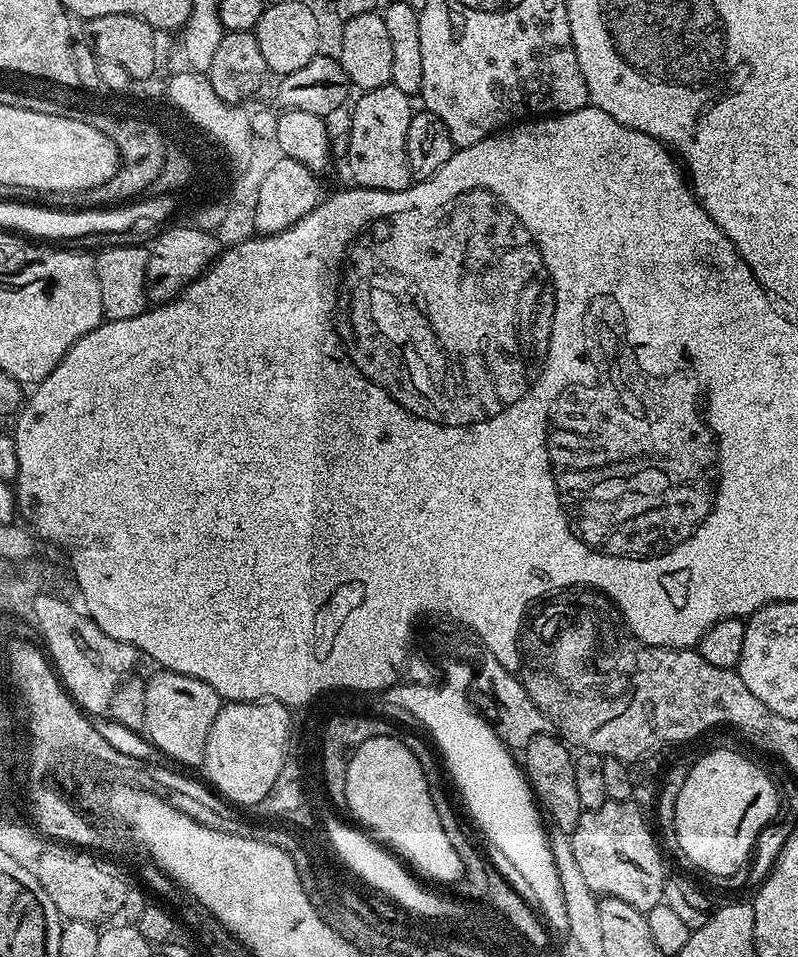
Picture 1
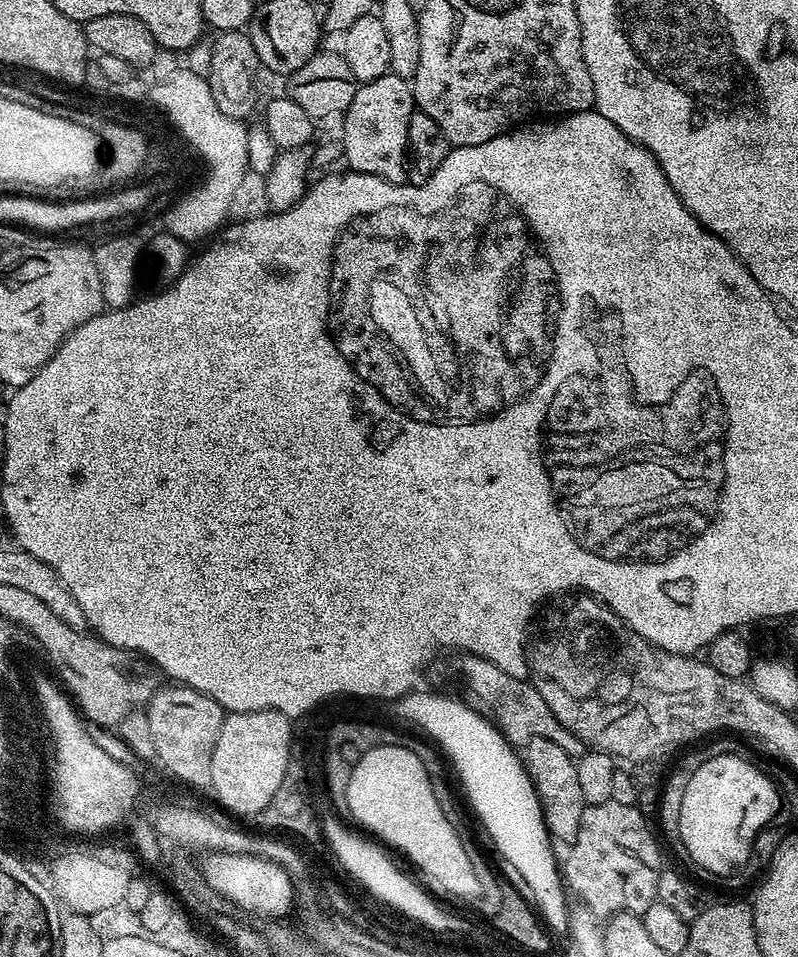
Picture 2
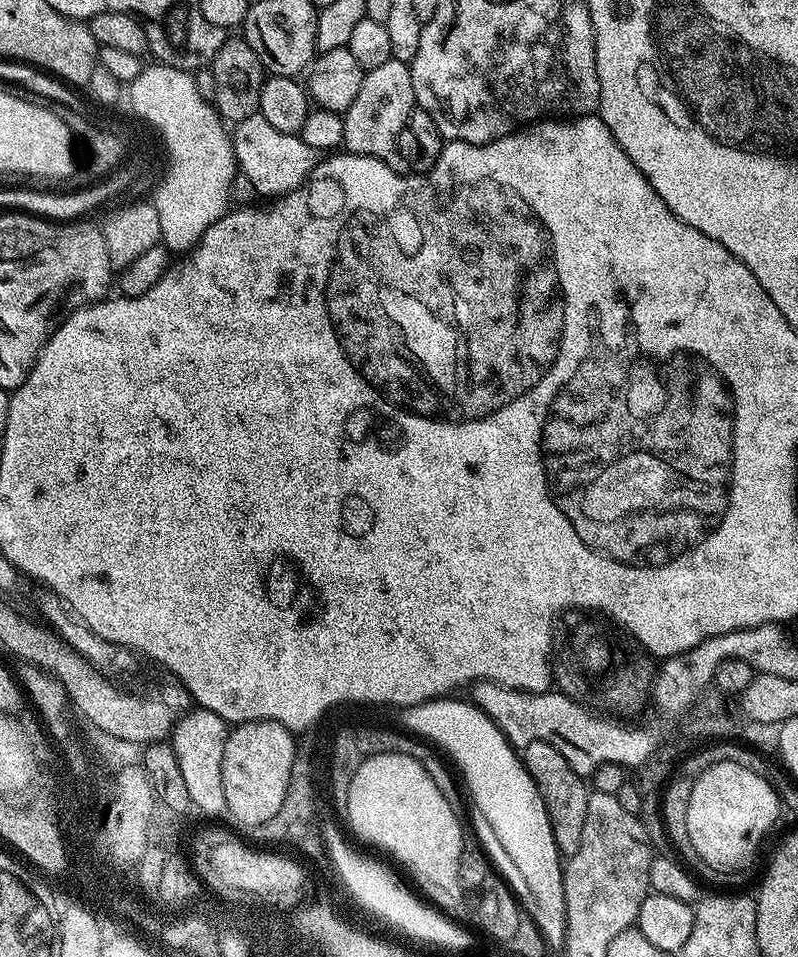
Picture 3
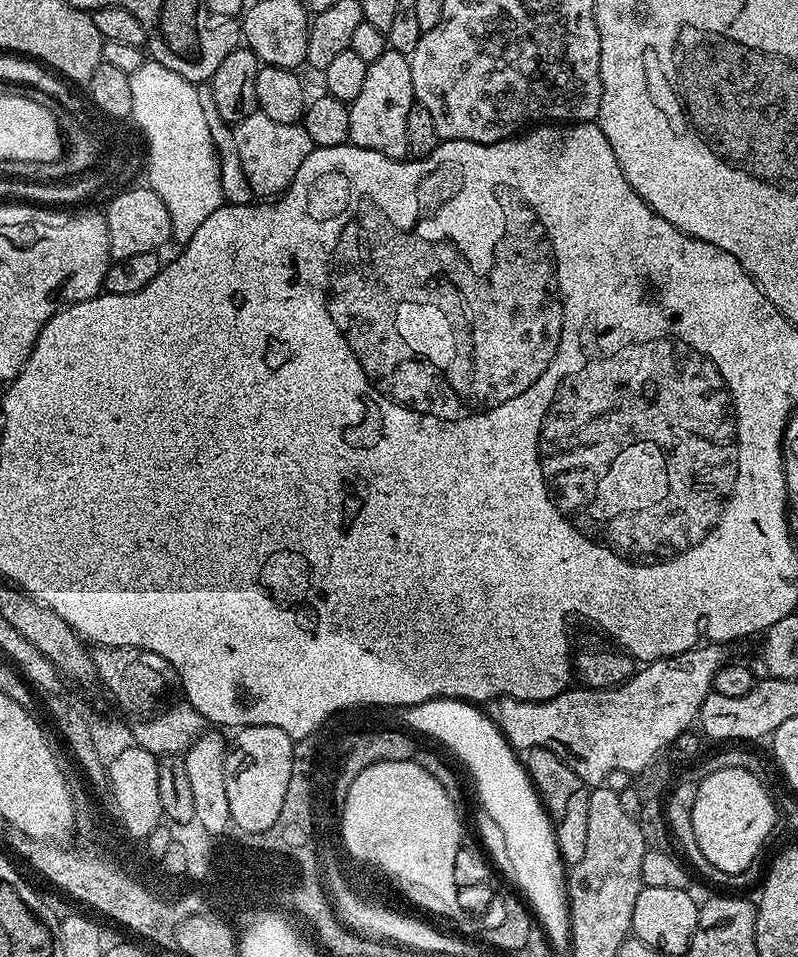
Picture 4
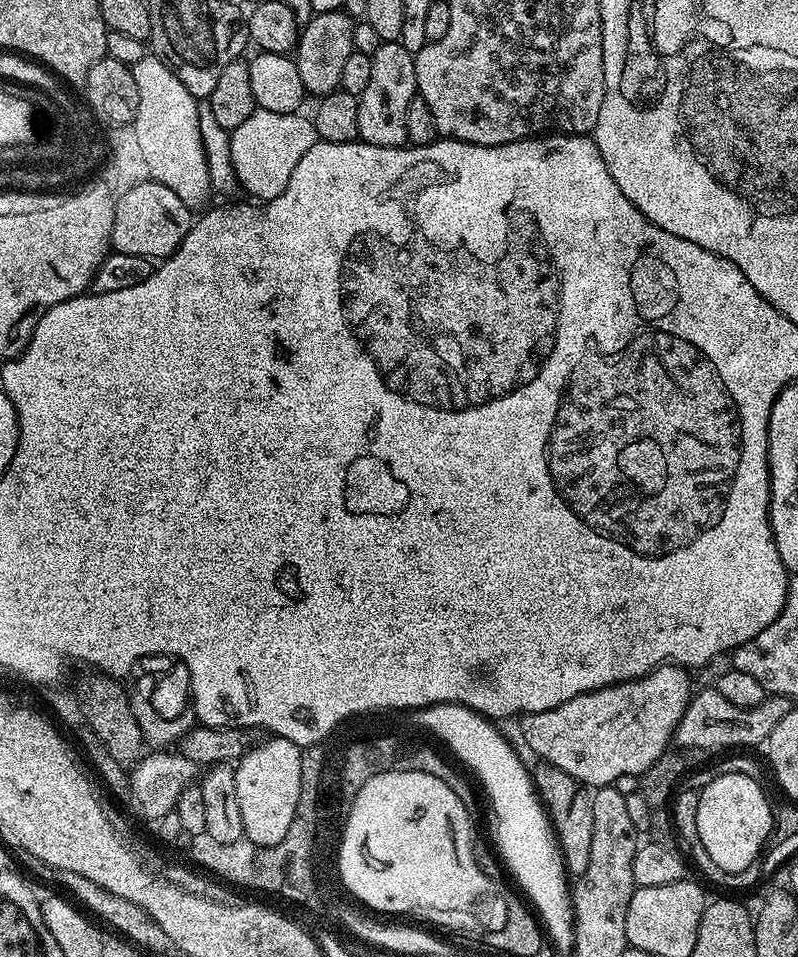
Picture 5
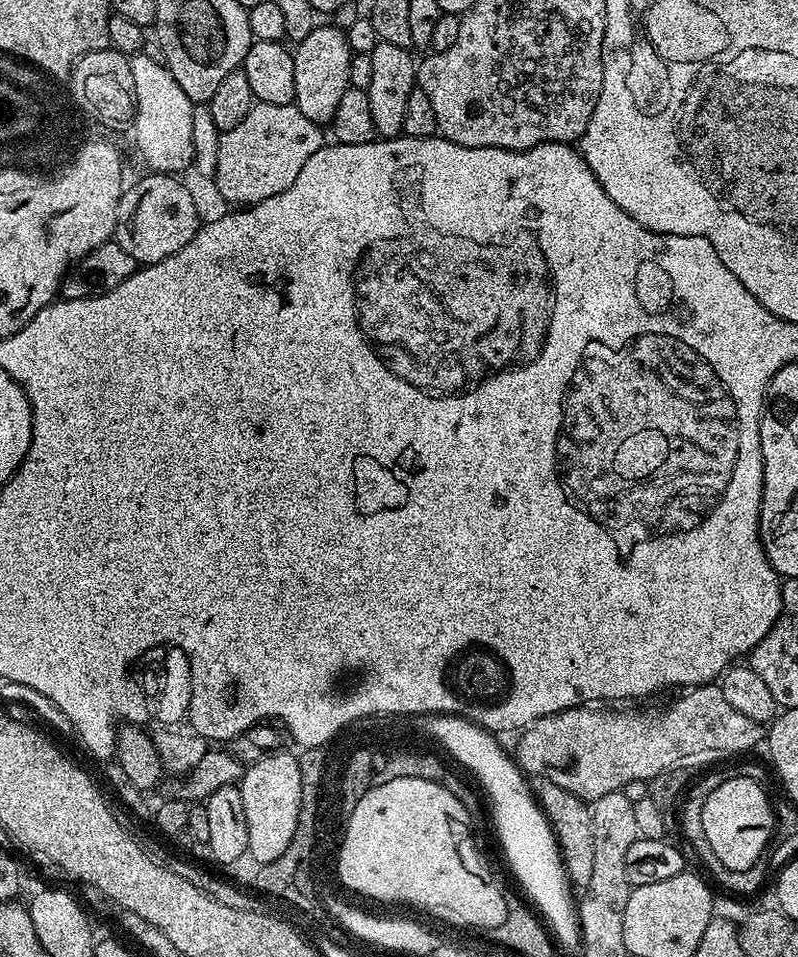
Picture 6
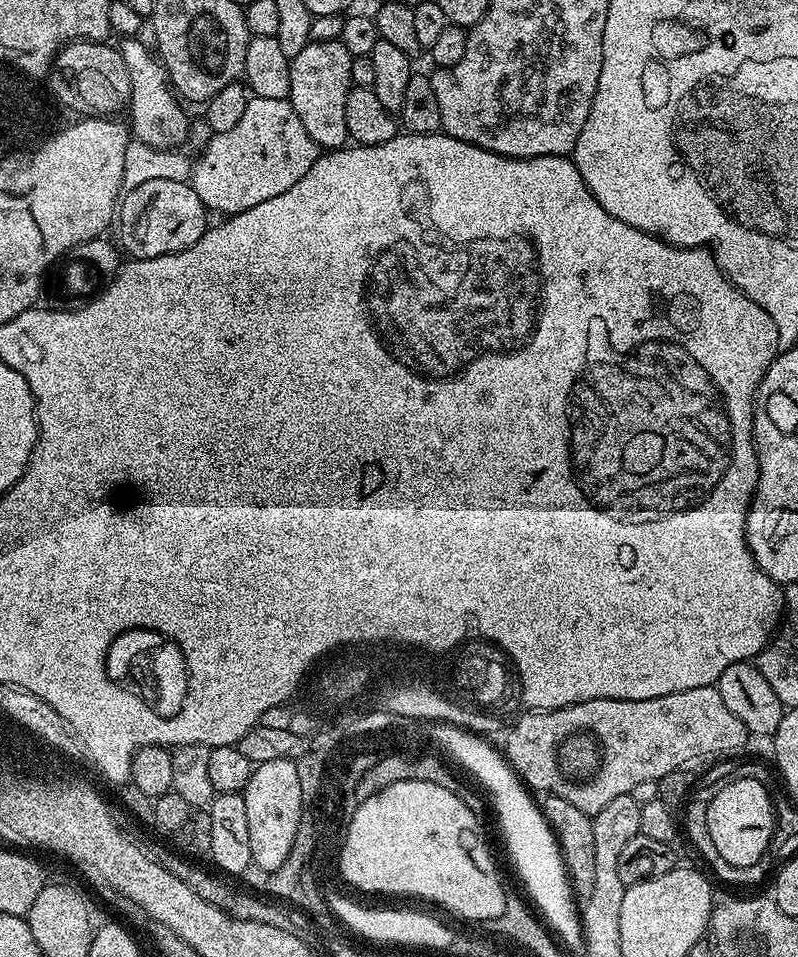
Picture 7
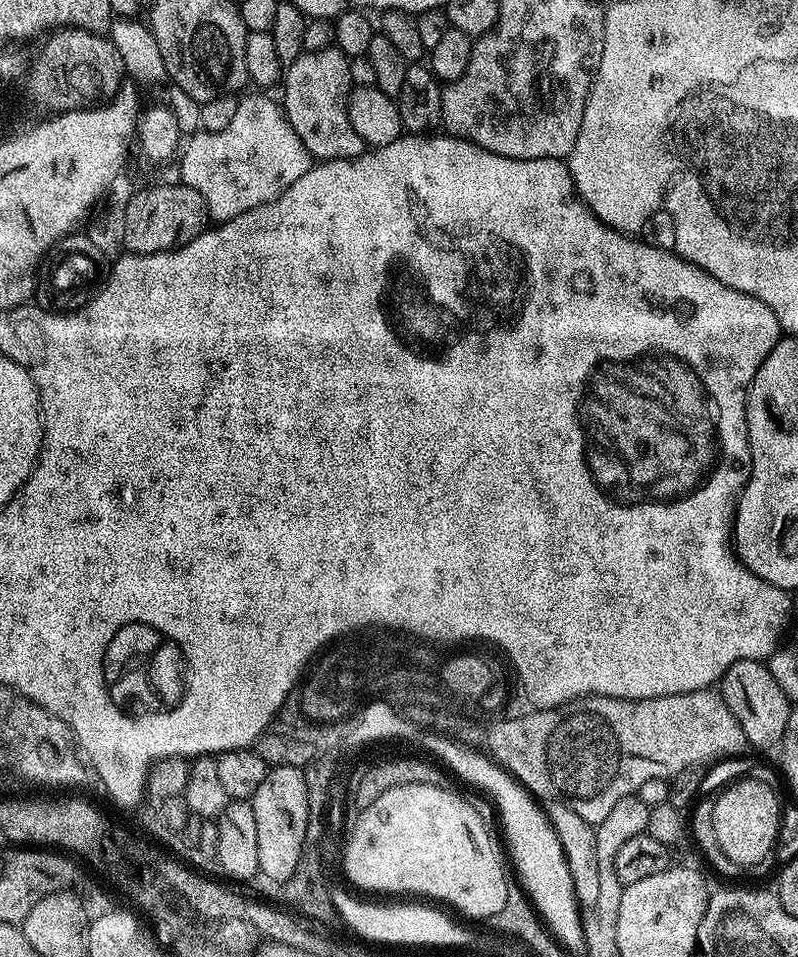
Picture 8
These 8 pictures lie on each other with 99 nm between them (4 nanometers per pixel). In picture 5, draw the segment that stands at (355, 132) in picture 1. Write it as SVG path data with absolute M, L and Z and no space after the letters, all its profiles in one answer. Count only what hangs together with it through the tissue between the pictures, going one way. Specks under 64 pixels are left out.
M399 42L383 43L372 57L370 83L358 97L358 137L363 143L383 148L403 148L408 144L406 109L418 94L416 57Z

